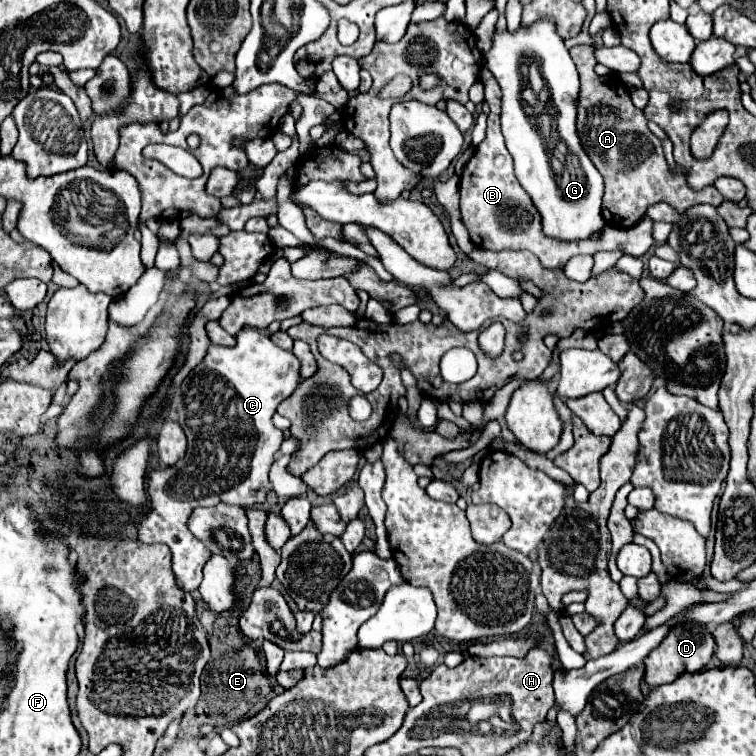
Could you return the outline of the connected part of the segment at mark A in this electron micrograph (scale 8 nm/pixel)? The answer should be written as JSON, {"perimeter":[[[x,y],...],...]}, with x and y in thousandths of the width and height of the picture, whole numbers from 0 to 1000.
{"perimeter":[[[762,60],[757,62],[757,78],[765,89],[765,97],[767,97],[767,131],[765,131],[765,176],[770,181],[770,189],[775,192],[775,200],[780,202],[780,210],[786,213],[788,224],[796,229],[799,234],[799,245],[802,245],[802,253],[799,253],[799,263],[796,263],[796,287],[802,292],[802,298],[810,298],[810,300],[817,300],[817,303],[833,303],[839,300],[854,282],[854,276],[870,266],[878,266],[884,271],[889,271],[897,282],[905,282],[910,274],[915,271],[923,271],[923,269],[939,269],[944,274],[950,274],[958,261],[950,255],[950,250],[944,245],[939,247],[931,247],[929,253],[918,253],[910,239],[907,239],[907,226],[894,218],[892,224],[884,221],[881,216],[881,208],[876,202],[876,187],[857,171],[857,160],[852,155],[852,147],[849,144],[841,144],[836,131],[833,131],[833,123],[831,123],[831,115],[825,112],[825,107],[815,99],[807,99],[804,104],[796,104],[786,97],[786,65],[780,60]]]}

